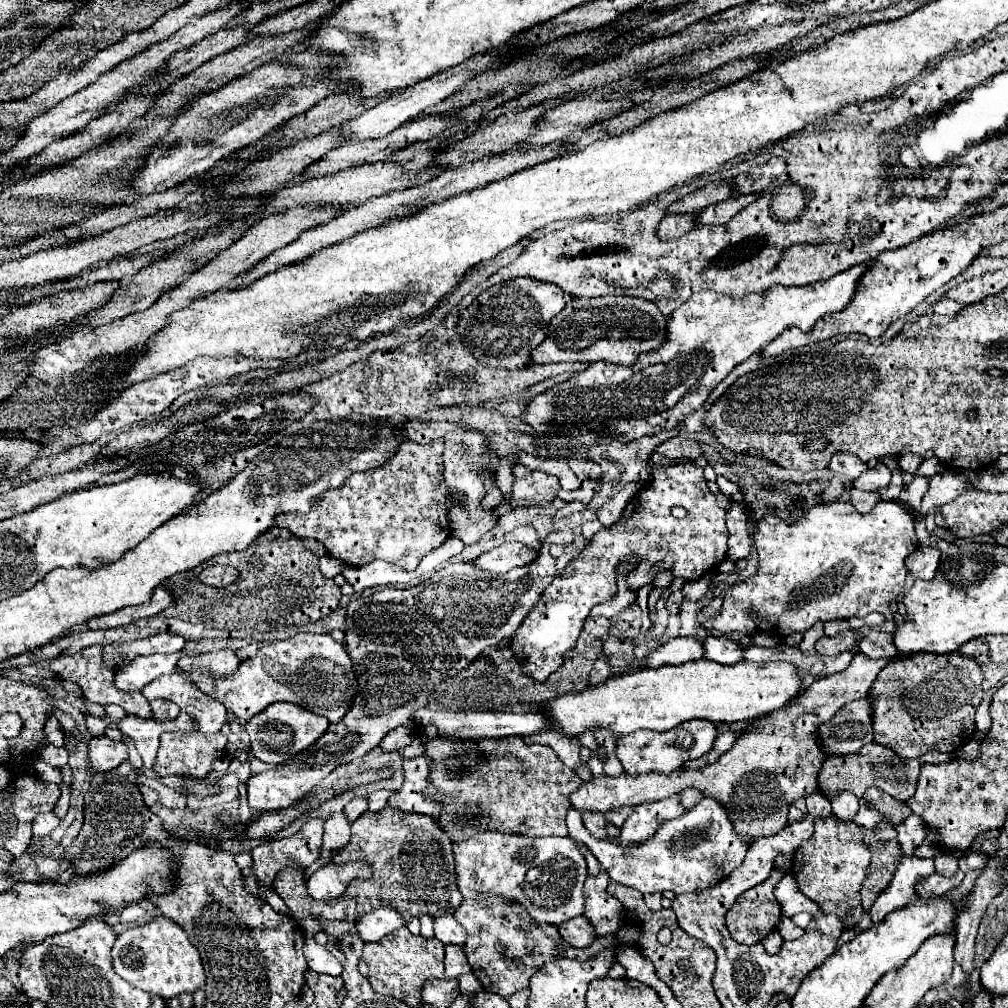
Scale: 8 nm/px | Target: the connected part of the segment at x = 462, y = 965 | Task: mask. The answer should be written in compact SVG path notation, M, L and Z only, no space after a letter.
M445 946L445 978L457 978L469 974L469 962L461 946Z

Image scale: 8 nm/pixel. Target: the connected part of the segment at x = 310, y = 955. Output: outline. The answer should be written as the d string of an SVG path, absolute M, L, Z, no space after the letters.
M313 938L305 940L303 952L305 952L305 958L307 958L309 970L319 972L319 974L329 974L333 978L341 976L343 964L337 958L333 958L333 954L325 946L319 946Z

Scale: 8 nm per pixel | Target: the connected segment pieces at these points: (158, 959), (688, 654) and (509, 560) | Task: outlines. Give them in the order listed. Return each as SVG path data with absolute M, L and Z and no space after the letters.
M157 916L149 924L135 926L117 936L113 944L113 968L133 986L161 998L177 994L195 994L205 984L205 972L197 948L189 942L185 930L165 916Z
M689 636L689 638L673 638L663 646L649 652L639 664L645 668L659 668L661 664L683 664L689 660L703 658L703 644Z
M511 542L481 554L477 560L473 560L473 564L493 574L505 574L515 566L531 564L535 558L537 558L537 550L533 550L533 558L531 558L531 548L523 546L521 542Z

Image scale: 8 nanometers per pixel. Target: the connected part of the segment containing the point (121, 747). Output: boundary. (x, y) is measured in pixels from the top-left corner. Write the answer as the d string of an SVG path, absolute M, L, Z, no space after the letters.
M93 736L89 740L89 758L95 772L107 772L127 760L127 746L107 736Z

